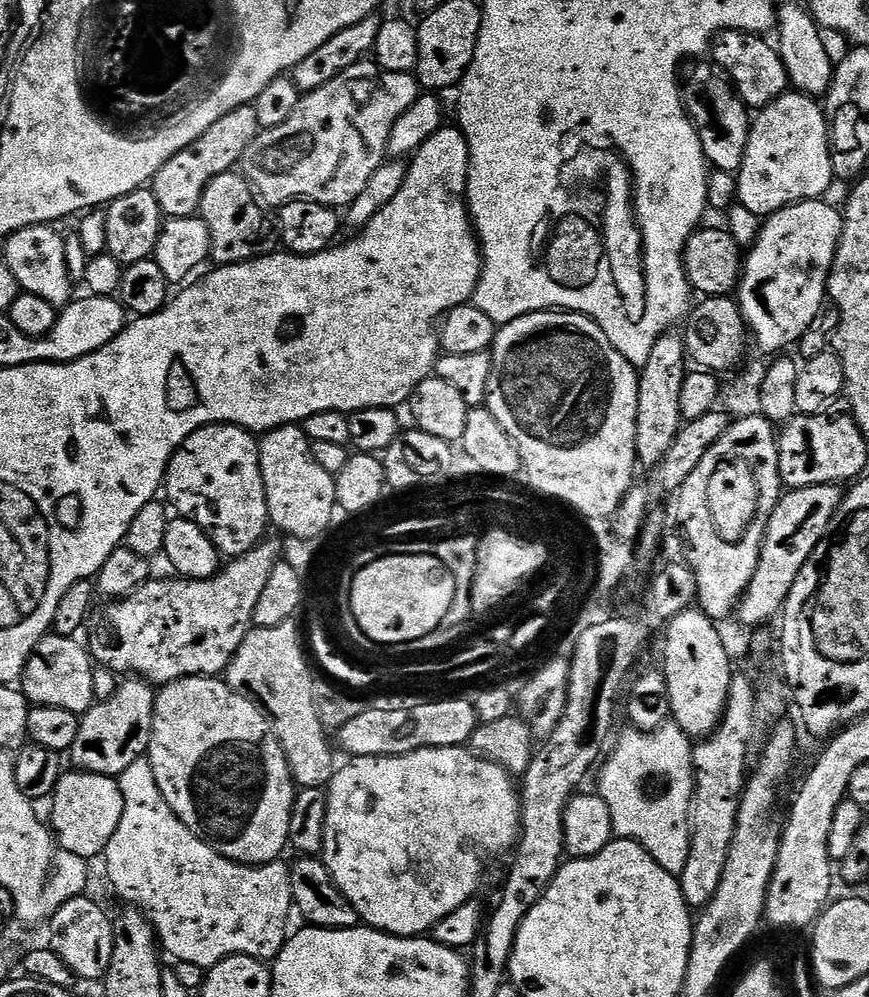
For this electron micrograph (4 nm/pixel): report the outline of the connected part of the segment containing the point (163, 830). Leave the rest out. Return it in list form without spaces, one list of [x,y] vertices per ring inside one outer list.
[[[147,758],[126,766],[118,779],[124,799],[122,822],[118,822],[114,838],[104,847],[102,861],[108,867],[113,890],[128,900],[124,902],[147,916],[163,951],[168,951],[173,961],[194,962],[194,966],[205,970],[228,956],[252,956],[265,962],[275,960],[288,936],[287,918],[293,906],[291,867],[283,859],[255,866],[239,864],[214,851],[170,810],[166,798],[162,798],[162,790],[158,790],[158,782],[154,782],[154,770]]]

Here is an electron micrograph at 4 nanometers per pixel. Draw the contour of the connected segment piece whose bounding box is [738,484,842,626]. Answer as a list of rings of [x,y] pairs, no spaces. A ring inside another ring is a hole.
[[[823,484],[813,488],[793,488],[781,495],[772,512],[772,517],[768,519],[768,529],[764,531],[764,545],[760,547],[760,562],[756,567],[756,573],[738,605],[738,617],[740,616],[742,623],[764,626],[764,623],[775,612],[777,615],[783,609],[784,601],[787,600],[802,566],[807,560],[812,559],[812,552],[819,546],[820,541],[825,539],[826,533],[831,529],[832,519],[840,510],[841,499],[841,489],[834,484]]]

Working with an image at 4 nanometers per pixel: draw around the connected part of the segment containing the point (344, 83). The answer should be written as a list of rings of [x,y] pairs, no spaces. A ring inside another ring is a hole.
[[[376,62],[366,63],[356,63],[342,70],[333,81],[327,82],[320,89],[301,95],[300,105],[286,118],[286,122],[263,129],[252,143],[250,180],[262,200],[264,195],[265,205],[279,206],[292,200],[313,200],[329,206],[347,206],[356,201],[362,190],[366,190],[366,182],[370,182],[370,178],[389,155],[388,140],[391,138],[392,127],[418,97],[418,80],[415,75],[388,72]]]

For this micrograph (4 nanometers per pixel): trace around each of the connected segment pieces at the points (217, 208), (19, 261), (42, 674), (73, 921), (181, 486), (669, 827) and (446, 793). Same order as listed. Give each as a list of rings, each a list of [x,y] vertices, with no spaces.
[[[236,170],[223,172],[213,178],[204,191],[198,209],[199,219],[206,222],[212,234],[211,259],[220,266],[241,264],[247,260],[257,260],[259,256],[267,256],[277,251],[281,239],[279,227],[273,221],[272,224],[268,221],[267,214],[263,212],[265,209],[258,203],[249,177],[239,176],[238,173]]]
[[[35,224],[13,232],[3,241],[3,263],[8,265],[17,279],[19,287],[38,298],[46,298],[46,302],[57,306],[67,306],[73,303],[72,283],[74,277],[68,272],[70,249],[64,245],[64,240],[55,232],[52,224]]]
[[[49,634],[36,644],[28,665],[24,668],[22,691],[24,697],[41,708],[61,708],[83,714],[91,710],[96,700],[94,690],[94,661],[89,649],[71,636]]]
[[[82,895],[65,902],[47,921],[46,928],[52,931],[52,951],[58,954],[58,958],[62,958],[62,962],[66,962],[66,966],[70,966],[77,978],[81,981],[103,981],[108,975],[114,954],[116,929],[113,917],[108,917],[94,901],[88,899],[87,895]]]
[[[208,424],[190,434],[184,445],[172,456],[168,463],[166,492],[172,499],[171,507],[177,508],[179,515],[192,520],[216,544],[216,549],[225,557],[235,558],[245,554],[265,539],[264,531],[269,531],[268,503],[260,465],[260,445],[257,437],[237,424]]]
[[[668,722],[656,732],[628,730],[608,761],[603,761],[598,795],[610,806],[613,837],[638,842],[671,876],[686,870],[692,841],[693,745],[683,728]]]
[[[467,747],[459,748],[423,748],[405,756],[357,756],[347,761],[349,764],[337,767],[332,780],[326,785],[327,812],[324,822],[324,846],[322,859],[328,873],[334,878],[338,890],[354,906],[361,921],[367,927],[378,932],[389,932],[392,936],[423,937],[431,933],[446,914],[458,910],[467,900],[477,895],[476,887],[480,884],[480,875],[484,872],[484,859],[488,855],[496,856],[499,852],[515,849],[522,831],[520,820],[520,793],[517,781],[511,772],[501,764],[484,759]]]

